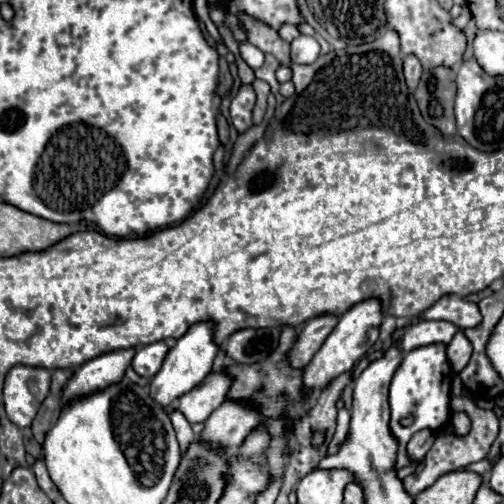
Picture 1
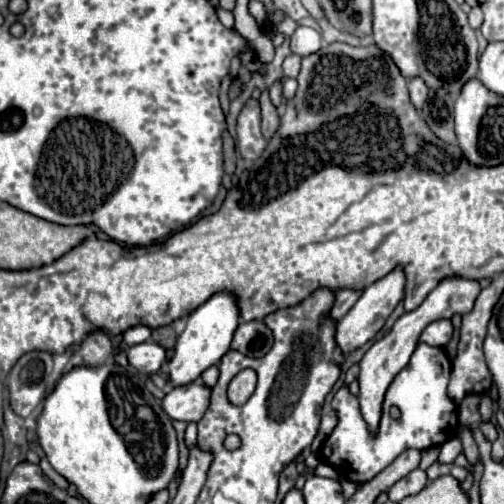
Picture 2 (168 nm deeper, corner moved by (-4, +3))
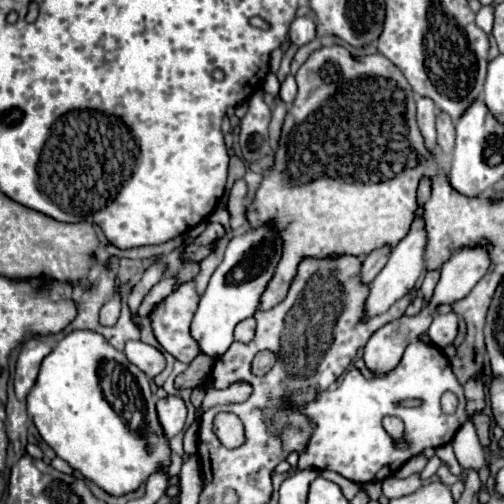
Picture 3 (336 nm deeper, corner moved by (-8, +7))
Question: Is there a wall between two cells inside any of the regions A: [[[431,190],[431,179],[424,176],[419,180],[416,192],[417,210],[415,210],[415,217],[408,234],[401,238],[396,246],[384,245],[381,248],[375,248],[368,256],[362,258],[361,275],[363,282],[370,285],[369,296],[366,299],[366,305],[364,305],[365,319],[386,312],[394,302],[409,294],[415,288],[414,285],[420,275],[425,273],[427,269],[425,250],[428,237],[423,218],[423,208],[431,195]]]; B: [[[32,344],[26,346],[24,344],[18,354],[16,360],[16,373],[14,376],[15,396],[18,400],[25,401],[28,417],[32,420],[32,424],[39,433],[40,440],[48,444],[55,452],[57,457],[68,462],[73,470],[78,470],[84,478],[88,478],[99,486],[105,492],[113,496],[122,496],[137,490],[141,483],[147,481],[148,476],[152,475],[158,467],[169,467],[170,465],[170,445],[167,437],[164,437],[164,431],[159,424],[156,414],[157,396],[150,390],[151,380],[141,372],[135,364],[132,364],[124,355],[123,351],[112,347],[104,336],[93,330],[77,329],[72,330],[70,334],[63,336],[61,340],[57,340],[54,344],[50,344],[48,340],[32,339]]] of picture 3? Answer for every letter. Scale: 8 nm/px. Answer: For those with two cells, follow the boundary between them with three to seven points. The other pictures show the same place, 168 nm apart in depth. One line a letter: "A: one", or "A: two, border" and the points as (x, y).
A: two, border (392, 247), (381, 270), (370, 284)
B: two, border (52, 344), (51, 350), (39, 363), (35, 381), (27, 392), (25, 400)

